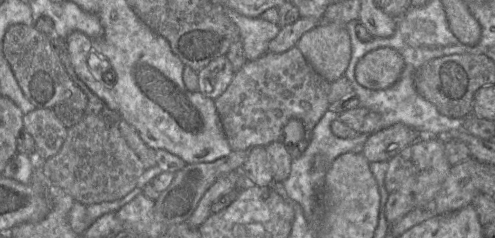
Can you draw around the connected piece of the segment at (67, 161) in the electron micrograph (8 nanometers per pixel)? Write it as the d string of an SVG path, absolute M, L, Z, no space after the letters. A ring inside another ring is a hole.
M84 114L78 123L68 128L59 152L39 162L47 180L71 195L75 202L86 206L123 198L136 187L146 171L121 135L119 126L93 114Z

